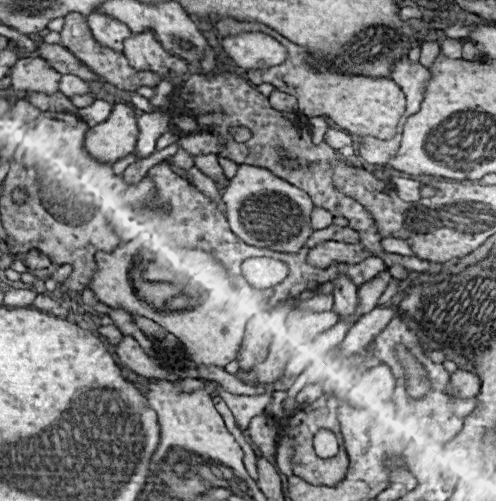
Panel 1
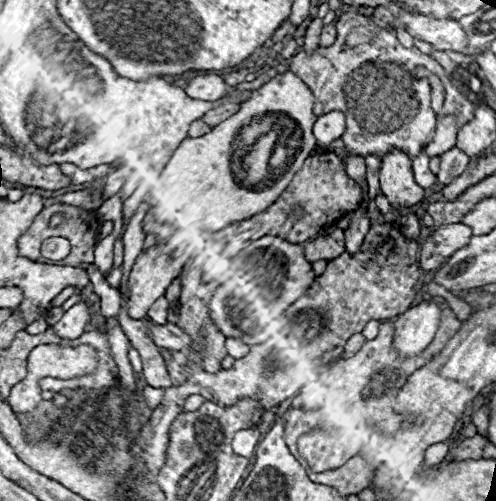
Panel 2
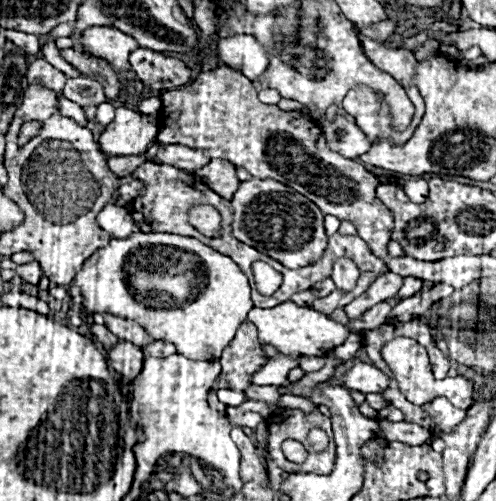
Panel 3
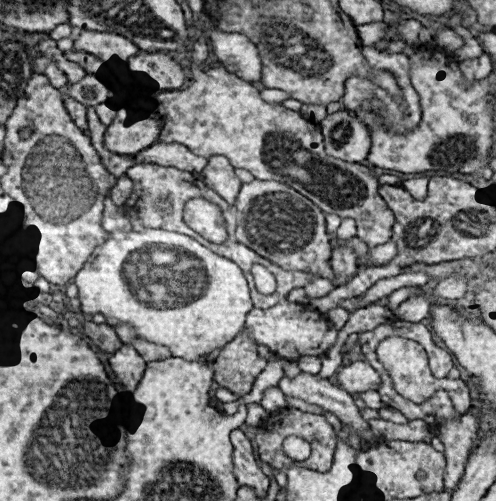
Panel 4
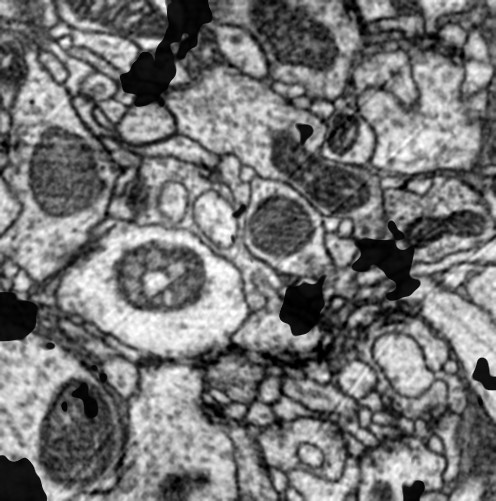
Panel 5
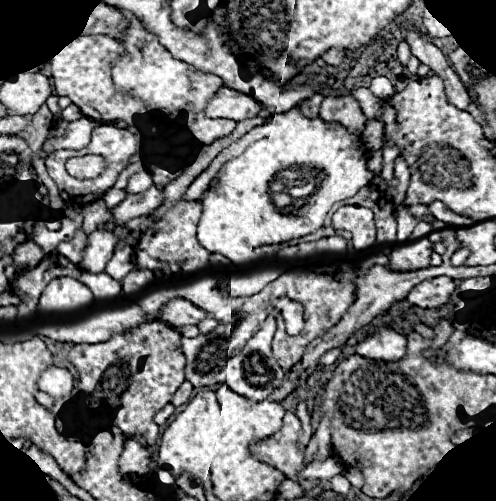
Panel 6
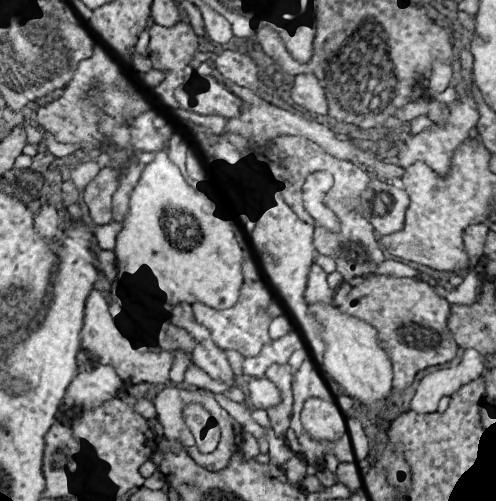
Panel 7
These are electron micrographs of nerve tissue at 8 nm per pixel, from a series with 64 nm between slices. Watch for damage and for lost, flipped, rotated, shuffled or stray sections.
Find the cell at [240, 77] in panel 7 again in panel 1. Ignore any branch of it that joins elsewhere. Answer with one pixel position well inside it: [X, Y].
[144, 53]

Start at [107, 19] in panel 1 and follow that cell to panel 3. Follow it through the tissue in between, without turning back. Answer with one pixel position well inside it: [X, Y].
[110, 43]

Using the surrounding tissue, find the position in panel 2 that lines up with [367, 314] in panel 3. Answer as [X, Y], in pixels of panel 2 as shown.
[135, 342]

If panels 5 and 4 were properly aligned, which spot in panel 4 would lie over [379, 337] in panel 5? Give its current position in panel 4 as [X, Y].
[381, 341]

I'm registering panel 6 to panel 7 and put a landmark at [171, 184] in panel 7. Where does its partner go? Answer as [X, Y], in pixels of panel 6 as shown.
[337, 186]

